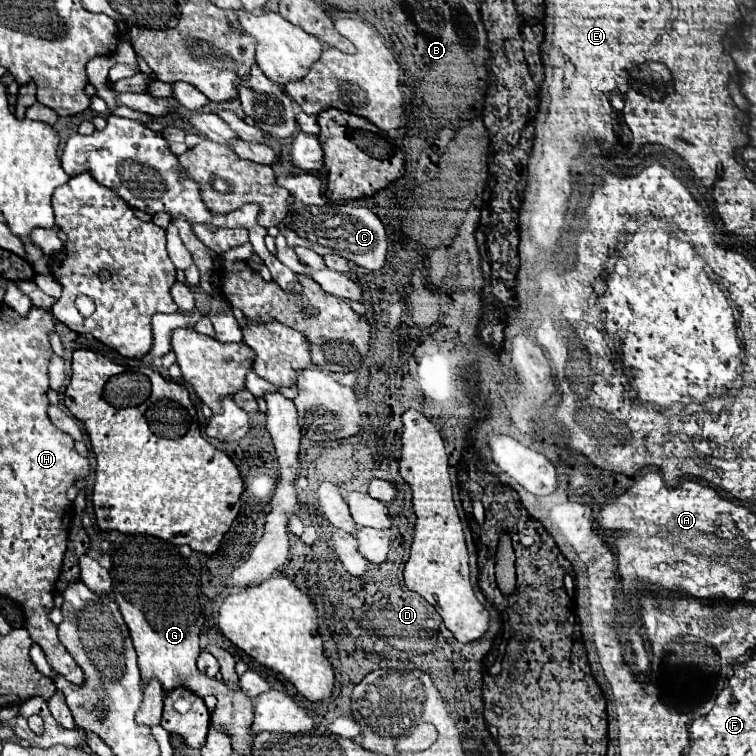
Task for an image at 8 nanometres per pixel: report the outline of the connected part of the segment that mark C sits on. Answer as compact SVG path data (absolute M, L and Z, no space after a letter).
M297 174L289 178L277 178L277 184L287 188L295 196L293 210L279 224L279 232L287 238L291 248L311 248L319 256L339 254L367 270L381 270L387 262L387 232L383 222L369 208L355 204L333 204L325 196L325 184L319 176Z

